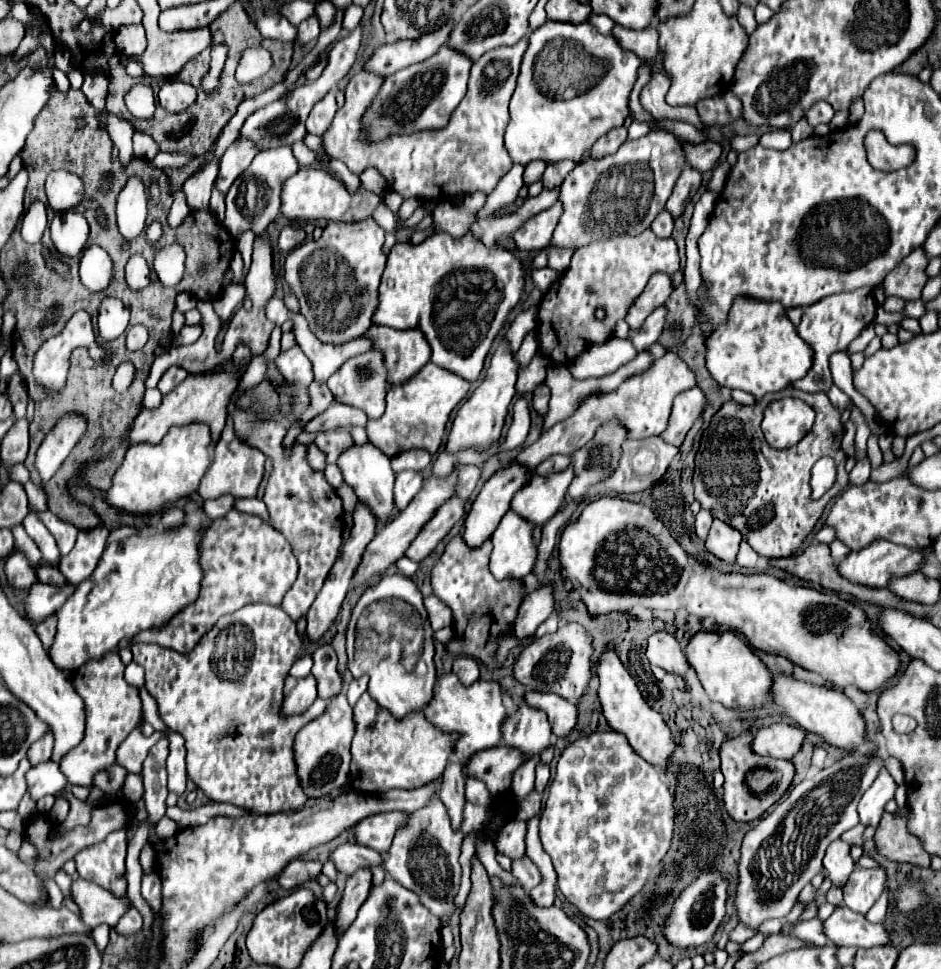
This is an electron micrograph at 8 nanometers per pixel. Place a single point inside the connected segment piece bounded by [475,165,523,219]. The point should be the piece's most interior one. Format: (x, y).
(506, 192)

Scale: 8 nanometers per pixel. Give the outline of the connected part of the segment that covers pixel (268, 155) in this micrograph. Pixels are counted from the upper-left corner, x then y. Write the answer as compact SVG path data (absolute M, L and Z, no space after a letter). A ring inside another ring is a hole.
M275 147L275 149L265 149L255 155L253 163L235 179L231 185L225 203L227 203L227 217L223 221L223 227L229 231L233 239L237 239L245 231L253 231L255 235L261 235L267 225L279 215L281 207L281 183L283 179L289 179L299 171L297 159L291 153L291 147Z

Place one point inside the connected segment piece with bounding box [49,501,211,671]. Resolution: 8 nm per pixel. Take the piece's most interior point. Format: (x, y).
(141, 582)

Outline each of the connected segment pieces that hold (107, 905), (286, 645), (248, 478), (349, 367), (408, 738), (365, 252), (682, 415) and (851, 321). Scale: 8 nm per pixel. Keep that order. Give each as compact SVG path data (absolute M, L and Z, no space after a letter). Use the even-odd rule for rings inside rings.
M73 879L71 899L79 907L81 919L87 927L97 927L97 925L109 925L115 927L121 915L129 909L127 899L117 899L111 891L87 881L87 879Z
M251 603L221 617L187 655L155 643L137 643L131 647L133 661L145 669L145 689L155 697L161 719L169 729L185 737L187 773L191 781L203 789L211 801L231 803L253 813L289 811L307 801L307 795L299 789L299 777L295 777L293 741L303 725L325 711L327 703L317 697L305 713L289 717L287 721L281 717L283 681L299 649L301 639L297 637L295 621L281 607L265 603Z
M227 419L227 425L221 433L221 439L215 447L213 453L213 463L207 471L207 475L201 479L199 485L199 495L203 499L215 499L221 495L233 495L233 497L255 497L259 483L263 479L265 473L265 457L261 457L261 451L247 447L245 443L241 443L233 431L233 423L231 419Z
M367 351L357 357L351 357L341 365L339 371L335 371L327 379L327 387L333 393L333 399L337 403L357 407L367 413L369 419L379 419L385 411L385 395L387 395L387 371L383 365L383 355L379 351Z
M363 693L355 711L357 733L351 745L351 773L349 787L359 793L383 793L389 789L415 789L441 779L447 759L457 741L455 735L439 731L423 713L395 719L385 707L379 707L369 693Z
M375 219L339 223L329 221L323 237L293 249L285 259L285 281L301 303L301 315L323 343L345 343L363 335L377 307L379 279L385 269L385 233Z
M693 387L691 391L683 391L675 397L671 419L667 425L667 431L659 435L663 441L679 447L685 439L687 431L691 429L693 421L703 413L703 407L707 405L707 399L699 387Z
M861 287L859 291L829 295L829 297L821 299L819 303L813 303L811 307L805 307L805 313L801 317L797 333L815 351L813 353L813 367L809 369L809 373L803 379L795 381L793 387L801 389L805 393L819 393L819 391L827 393L829 391L829 387L833 385L831 371L829 371L829 355L835 353L835 351L847 349L849 343L875 319L877 303L875 303L875 299L871 295L873 295L871 287Z

